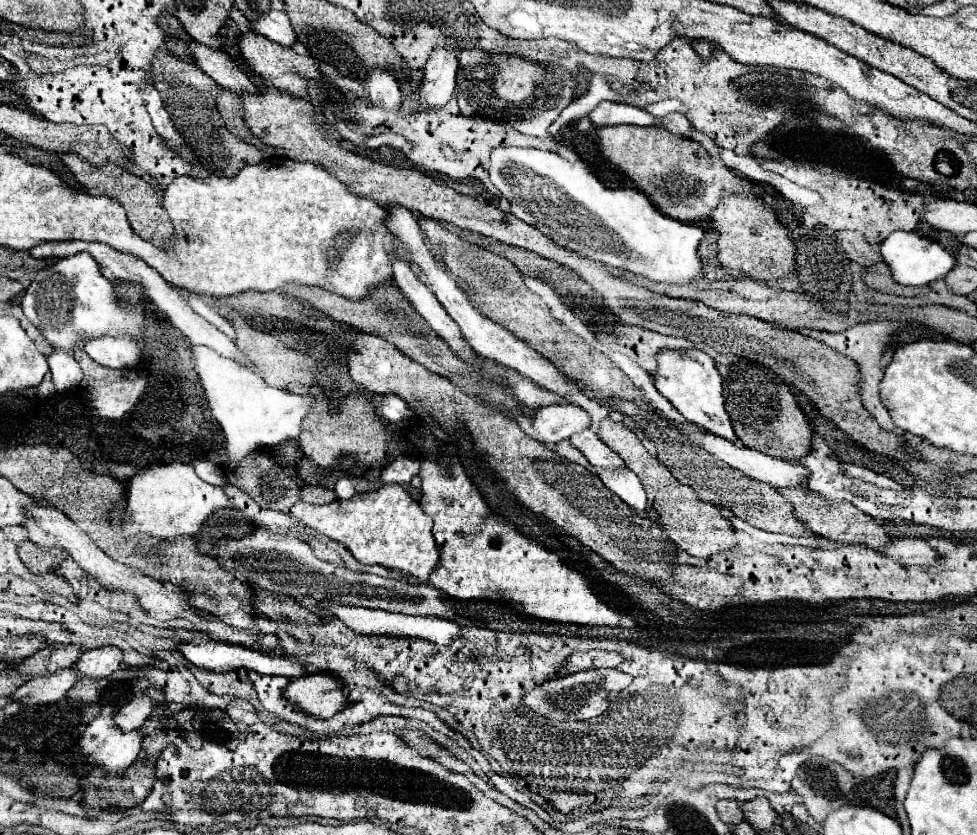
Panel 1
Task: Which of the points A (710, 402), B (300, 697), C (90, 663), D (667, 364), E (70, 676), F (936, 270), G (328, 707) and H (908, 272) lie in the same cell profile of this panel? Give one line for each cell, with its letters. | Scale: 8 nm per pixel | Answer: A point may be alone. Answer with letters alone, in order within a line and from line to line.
A D
B G
C
E
F H

